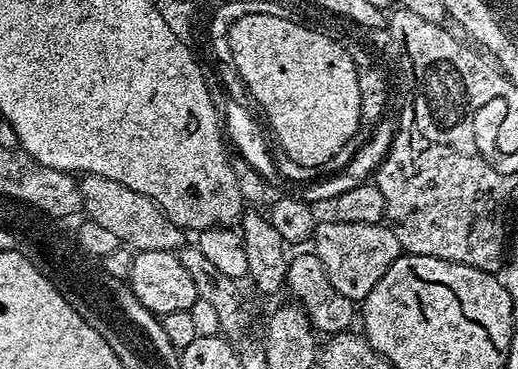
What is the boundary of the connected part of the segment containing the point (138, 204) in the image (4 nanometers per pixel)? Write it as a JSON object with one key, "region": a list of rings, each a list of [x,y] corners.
{"region":[[[93,173],[83,174],[79,182],[86,217],[115,234],[121,246],[133,251],[176,251],[185,244],[185,230],[175,225],[164,210],[146,195],[130,191],[130,187],[114,179]]]}

